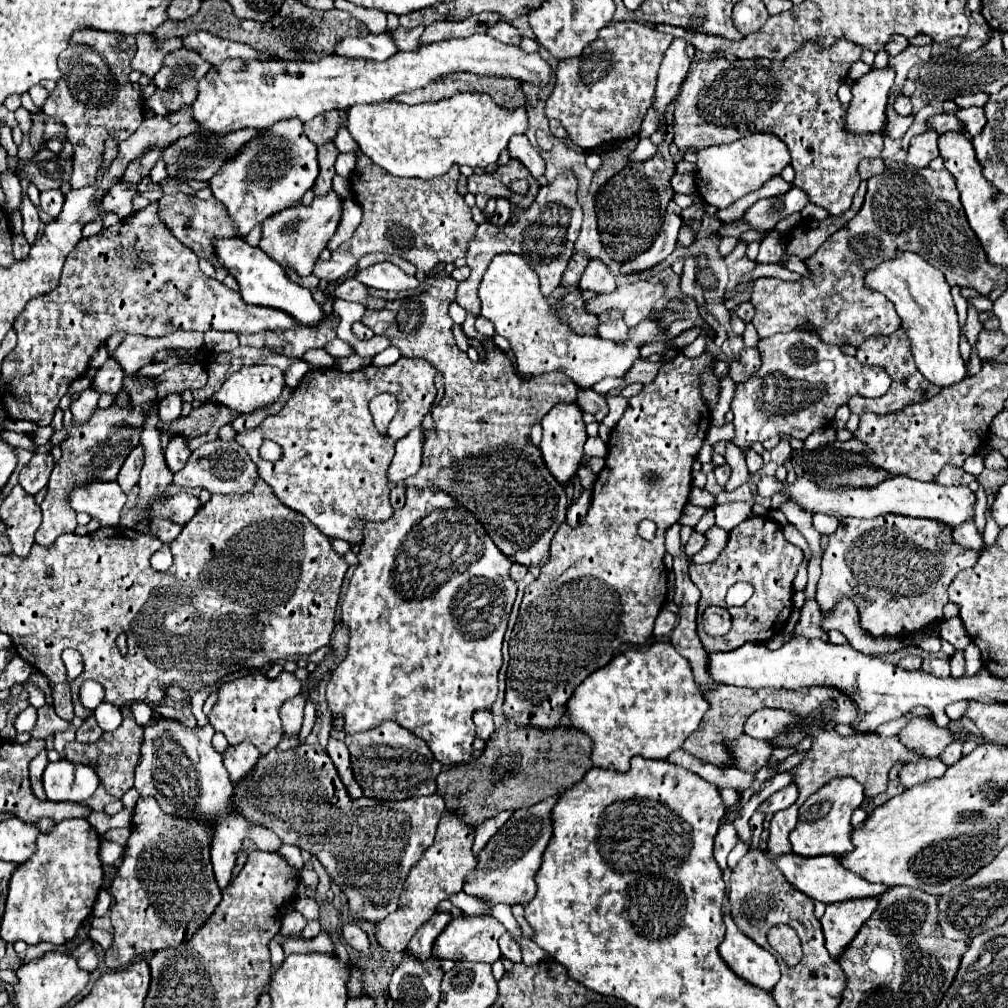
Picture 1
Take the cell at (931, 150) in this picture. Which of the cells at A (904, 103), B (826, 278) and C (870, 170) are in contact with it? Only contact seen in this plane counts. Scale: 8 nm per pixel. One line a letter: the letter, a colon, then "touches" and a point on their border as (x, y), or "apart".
A: apart
B: touches (914, 166)
C: apart

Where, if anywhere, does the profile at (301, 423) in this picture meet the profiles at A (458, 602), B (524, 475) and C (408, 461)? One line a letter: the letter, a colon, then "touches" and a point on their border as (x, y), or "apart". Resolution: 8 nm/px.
A: touches (376, 520)
B: touches (425, 360)
C: touches (394, 452)

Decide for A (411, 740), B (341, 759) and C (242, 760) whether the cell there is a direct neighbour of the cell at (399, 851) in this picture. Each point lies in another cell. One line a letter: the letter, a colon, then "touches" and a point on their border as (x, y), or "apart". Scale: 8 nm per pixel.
A: touches (397, 800)
B: touches (340, 777)
C: touches (250, 774)

